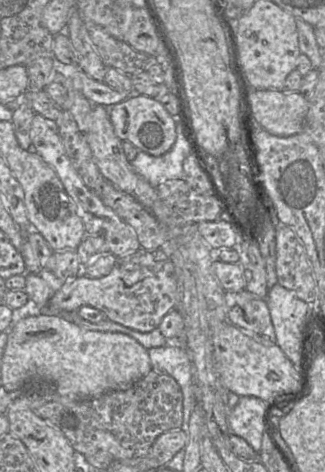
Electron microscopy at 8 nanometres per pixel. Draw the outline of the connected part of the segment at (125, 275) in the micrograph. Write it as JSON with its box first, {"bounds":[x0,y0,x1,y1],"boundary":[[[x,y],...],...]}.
{"bounds":[46,248,177,333],"boundary":[[[143,248],[116,257],[112,271],[102,278],[92,279],[79,275],[64,282],[50,299],[47,309],[50,312],[46,314],[57,314],[61,311],[76,312],[82,306],[91,306],[102,311],[108,320],[135,331],[147,333],[157,329],[163,317],[176,308],[177,282],[173,263],[162,252],[149,252]]]}

